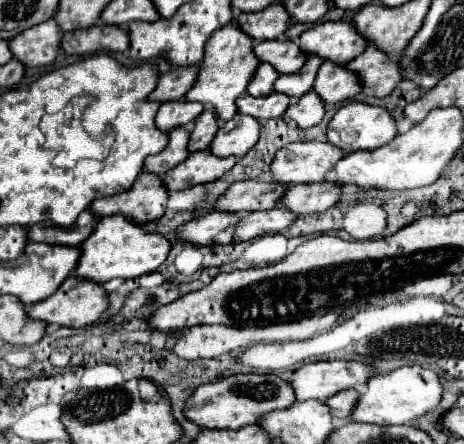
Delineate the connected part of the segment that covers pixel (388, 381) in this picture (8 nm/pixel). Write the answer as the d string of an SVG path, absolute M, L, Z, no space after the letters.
M418 364L414 366L402 366L394 372L374 376L368 382L366 392L360 396L352 420L354 422L370 422L370 424L380 424L380 426L390 426L390 424L410 424L416 418L432 412L442 400L442 380L438 372L422 368Z

